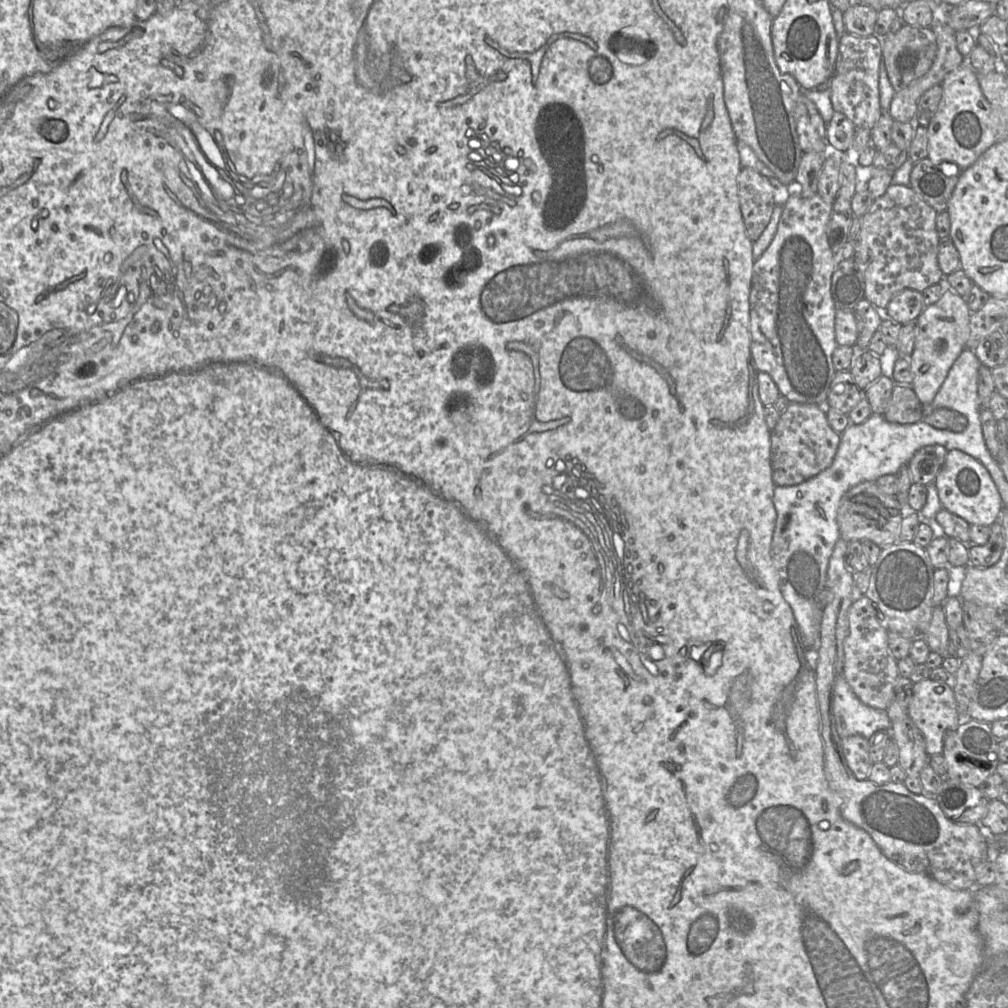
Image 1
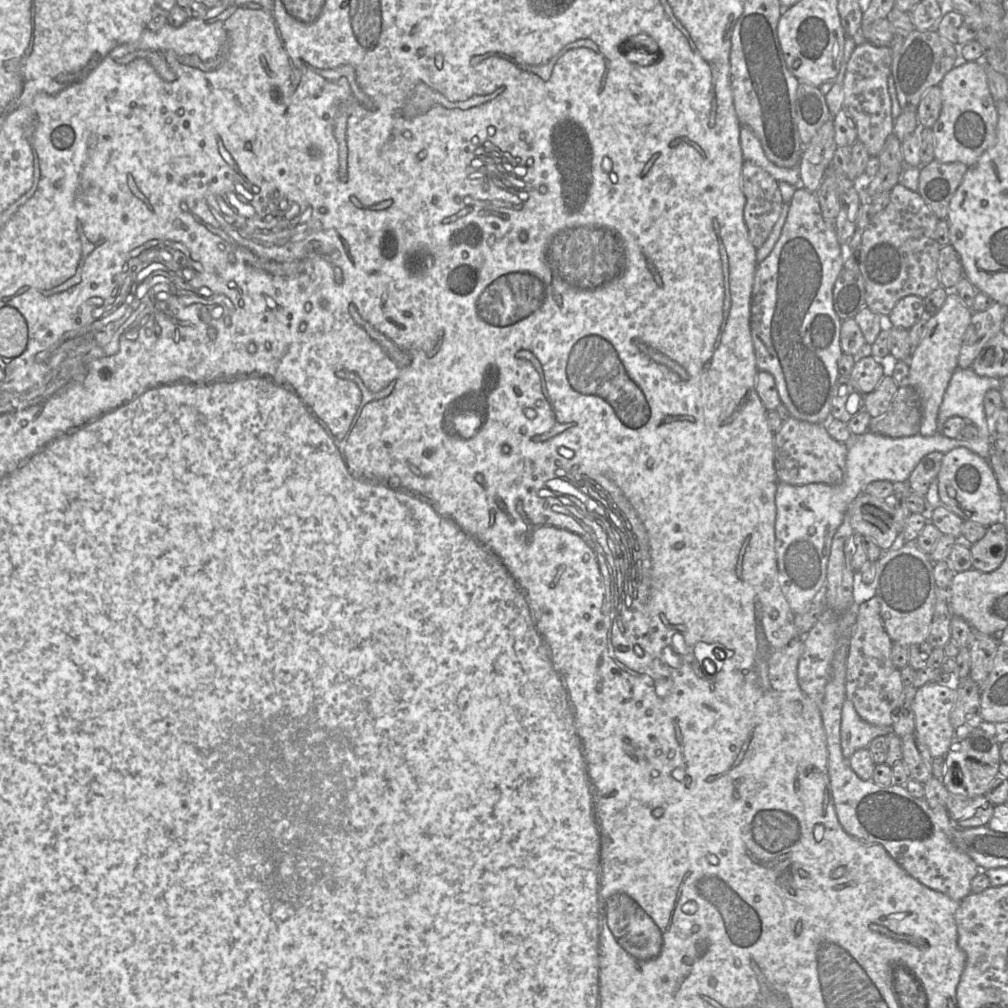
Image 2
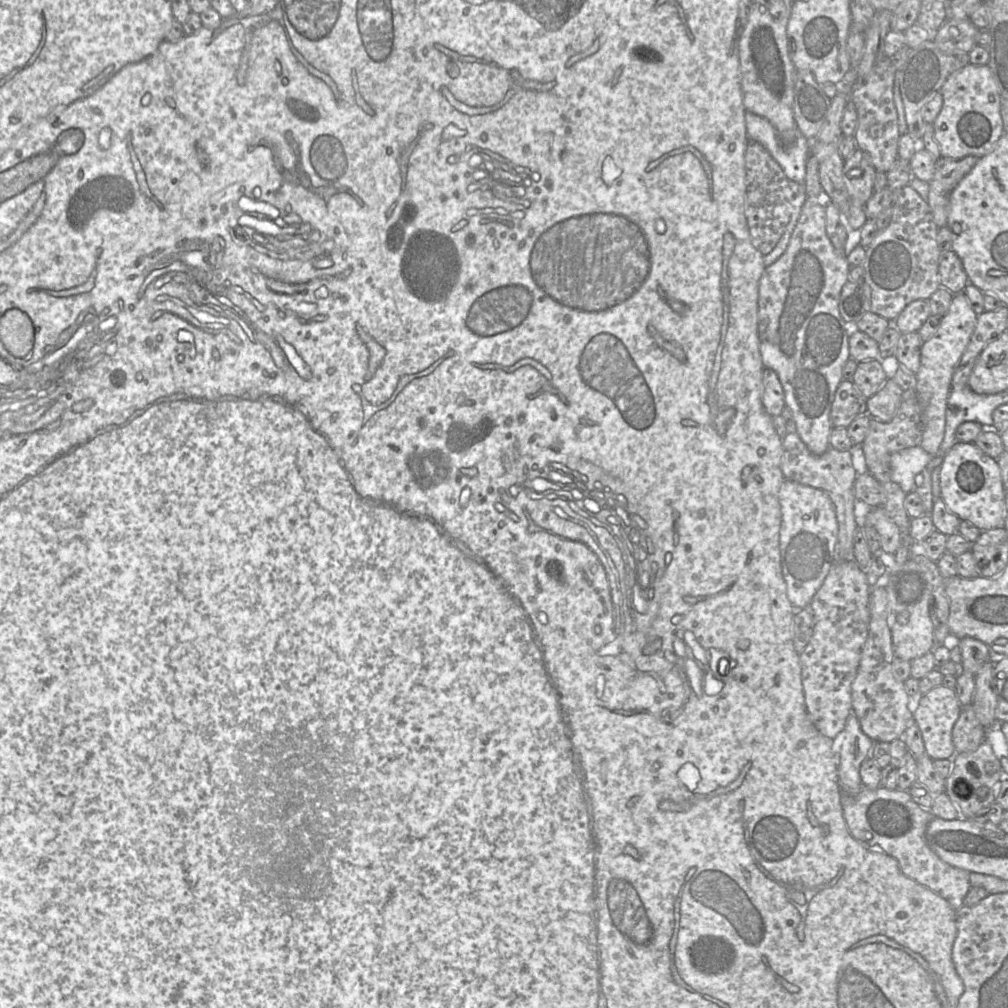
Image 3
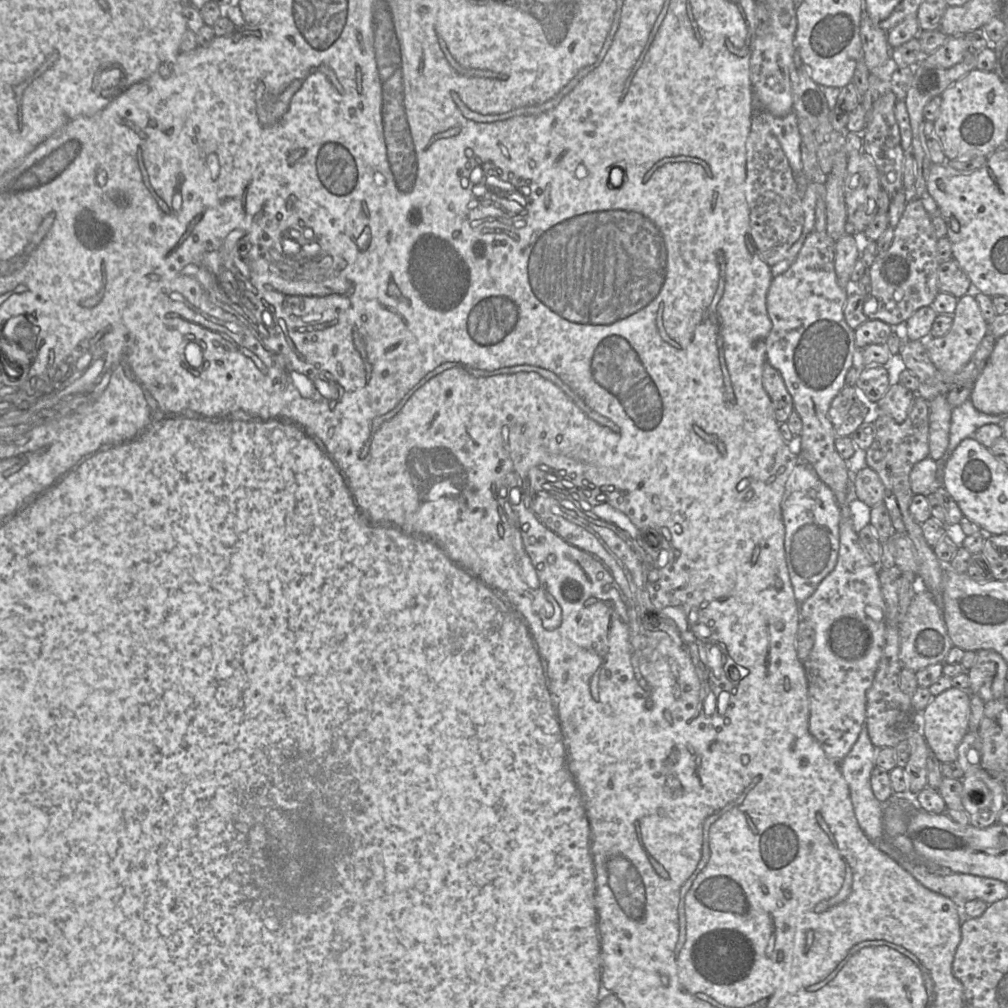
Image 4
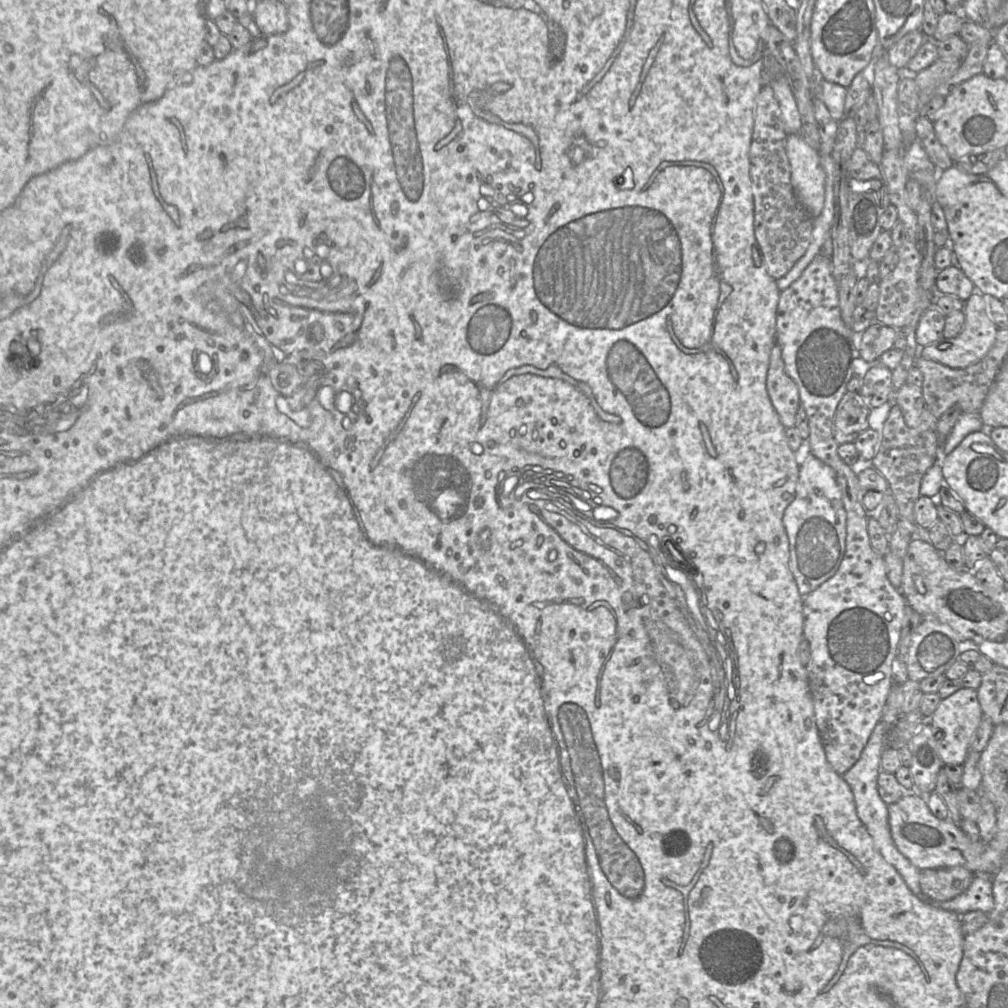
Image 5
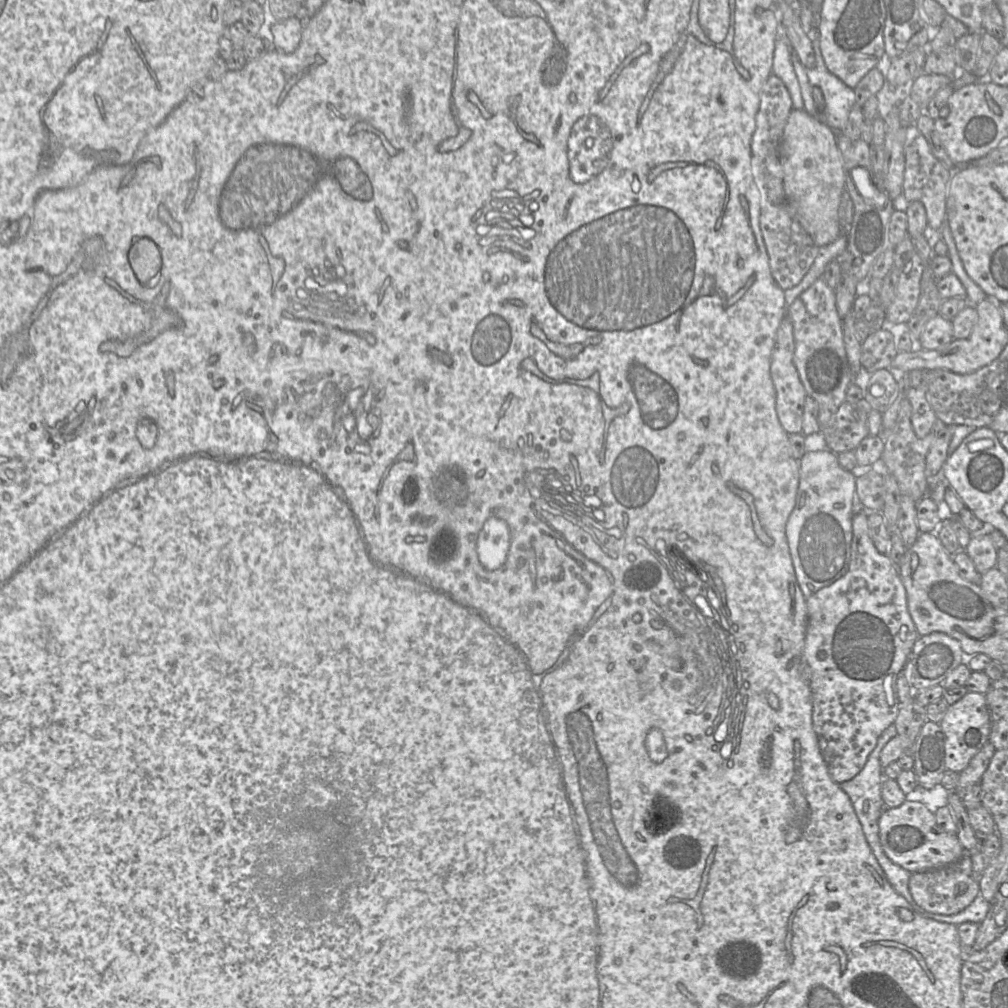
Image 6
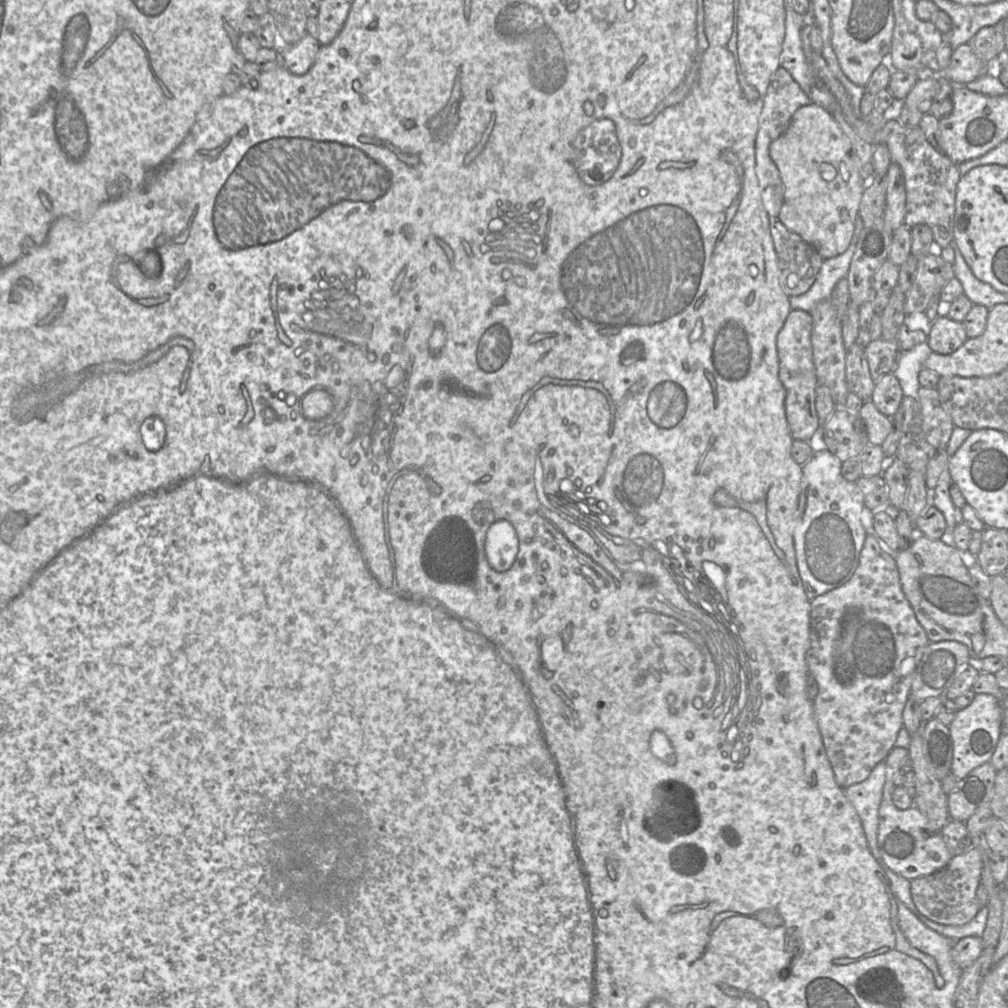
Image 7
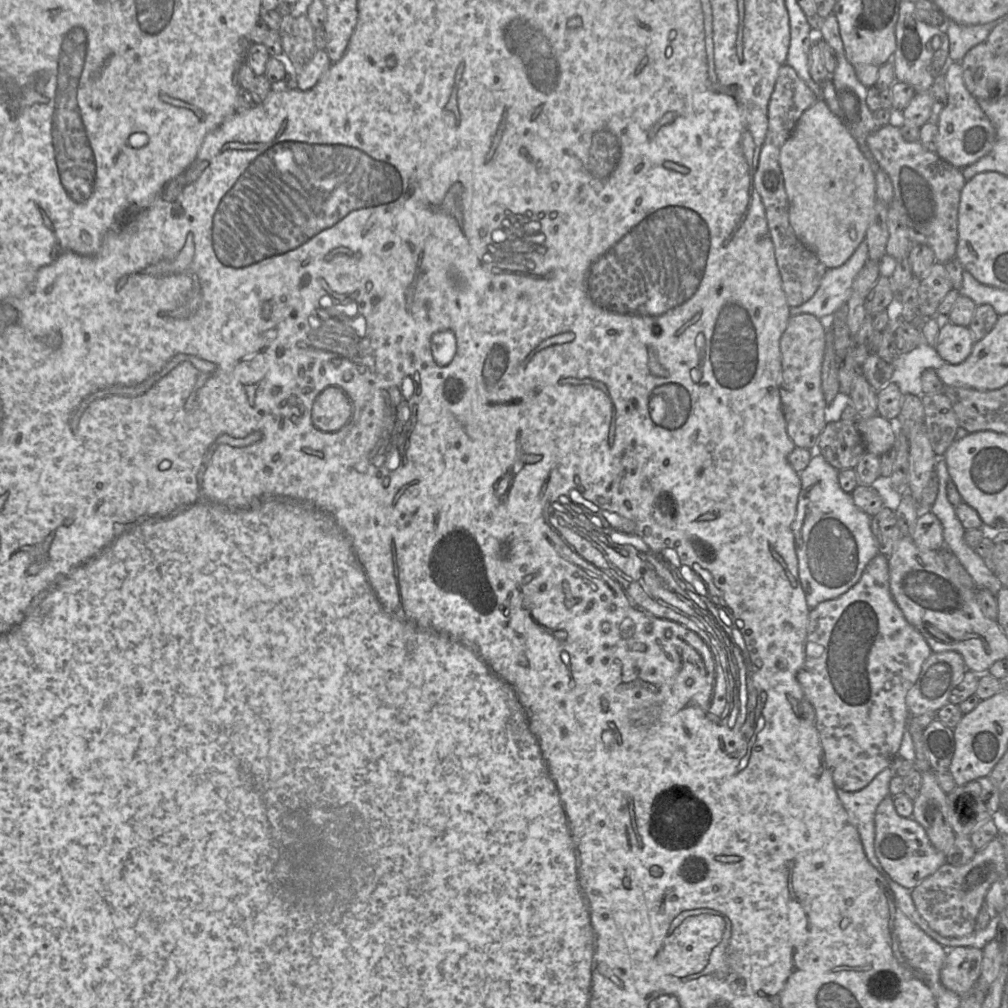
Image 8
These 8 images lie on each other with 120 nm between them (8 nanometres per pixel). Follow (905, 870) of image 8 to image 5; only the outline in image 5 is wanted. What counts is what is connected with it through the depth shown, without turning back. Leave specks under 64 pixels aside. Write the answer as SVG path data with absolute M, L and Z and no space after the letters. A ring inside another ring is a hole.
M905 796L889 804L888 815L896 847L919 870L960 866L975 875L994 876L1005 863L1006 854L997 852L989 843L973 842L957 824L934 816L918 796Z

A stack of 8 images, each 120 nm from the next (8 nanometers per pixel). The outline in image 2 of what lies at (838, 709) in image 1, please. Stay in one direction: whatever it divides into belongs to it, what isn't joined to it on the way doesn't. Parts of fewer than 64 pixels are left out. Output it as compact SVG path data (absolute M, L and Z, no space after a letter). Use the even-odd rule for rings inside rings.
M846 698L841 715L840 741L843 756L848 760L857 750L866 748L871 741L880 735L888 735L892 726L877 726L863 720Z

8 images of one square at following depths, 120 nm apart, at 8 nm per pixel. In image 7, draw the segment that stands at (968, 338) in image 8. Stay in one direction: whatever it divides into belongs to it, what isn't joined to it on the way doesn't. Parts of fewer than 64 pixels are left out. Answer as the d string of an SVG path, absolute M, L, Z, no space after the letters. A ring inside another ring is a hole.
M939 315L930 326L927 343L933 352L949 355L959 349L968 336L962 322Z

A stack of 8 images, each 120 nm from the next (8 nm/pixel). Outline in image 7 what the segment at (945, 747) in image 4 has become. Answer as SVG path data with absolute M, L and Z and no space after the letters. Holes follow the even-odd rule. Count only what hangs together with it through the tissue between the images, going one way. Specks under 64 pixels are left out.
M976 694L972 703L958 710L949 725L953 744L951 772L959 779L965 778L973 769L990 762L996 749L1002 725L1000 699L991 694Z

